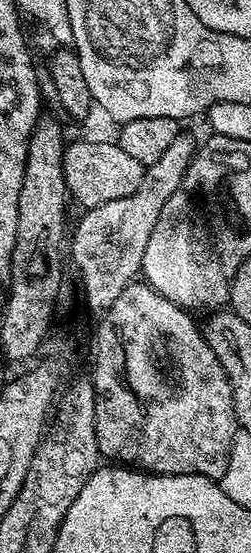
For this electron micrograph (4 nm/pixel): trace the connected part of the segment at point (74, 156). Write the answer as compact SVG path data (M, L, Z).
M116 141L109 142L73 142L65 147L63 156L63 176L69 189L69 197L81 208L90 210L99 204L107 204L110 200L123 200L123 196L131 196L139 184L143 184L145 167L127 156Z

